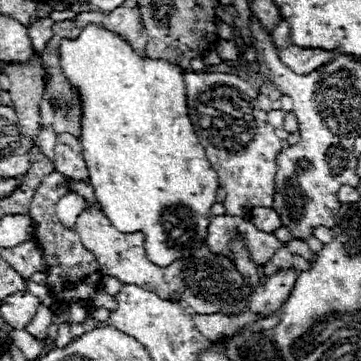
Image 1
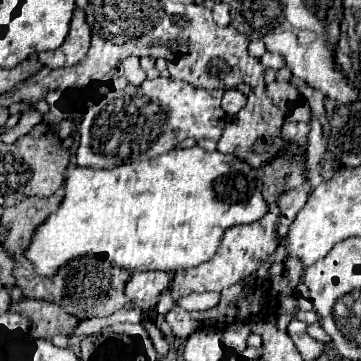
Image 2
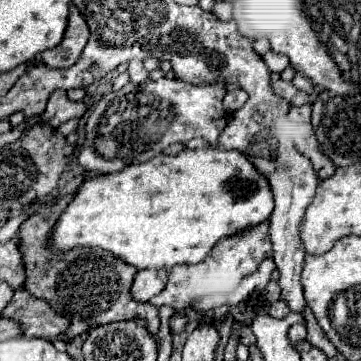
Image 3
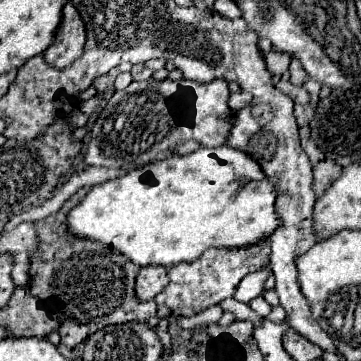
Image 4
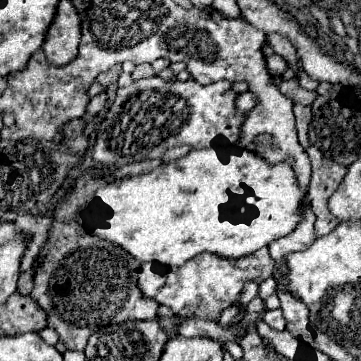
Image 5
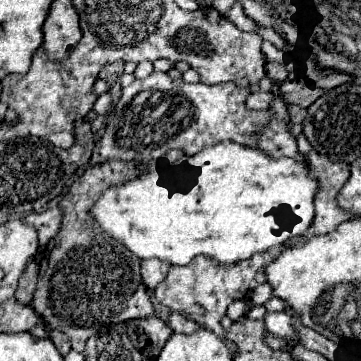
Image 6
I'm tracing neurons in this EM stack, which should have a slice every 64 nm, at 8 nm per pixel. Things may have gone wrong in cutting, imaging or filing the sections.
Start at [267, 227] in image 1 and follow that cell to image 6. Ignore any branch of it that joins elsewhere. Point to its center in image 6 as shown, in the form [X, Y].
[256, 101]

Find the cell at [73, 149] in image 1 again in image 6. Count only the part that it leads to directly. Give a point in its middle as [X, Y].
[154, 272]

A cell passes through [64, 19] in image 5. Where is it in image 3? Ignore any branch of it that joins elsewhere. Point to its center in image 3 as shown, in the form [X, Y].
[69, 52]

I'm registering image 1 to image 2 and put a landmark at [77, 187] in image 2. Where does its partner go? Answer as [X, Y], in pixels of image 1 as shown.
[159, 79]

